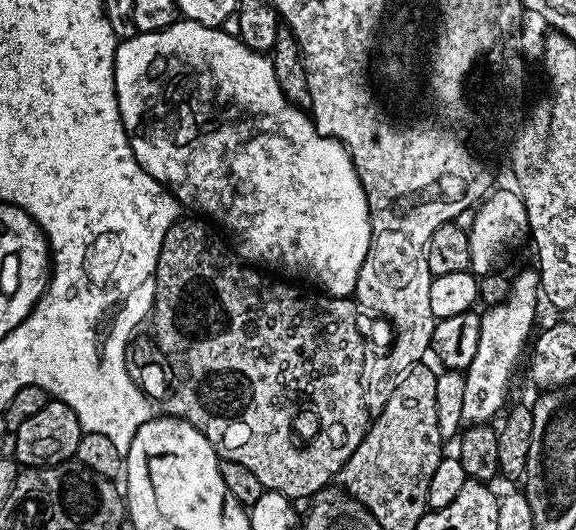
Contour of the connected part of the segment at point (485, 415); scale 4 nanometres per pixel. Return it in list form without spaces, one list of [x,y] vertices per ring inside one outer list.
[[[534,267],[527,268],[514,274],[507,300],[490,305],[486,309],[488,312],[480,315],[481,338],[477,341],[477,354],[473,354],[473,362],[465,369],[465,403],[461,406],[464,425],[487,424],[499,411],[504,411],[503,403],[507,400],[515,367],[522,356],[524,359],[533,336],[531,327],[535,324],[538,300],[541,300],[538,271]]]

